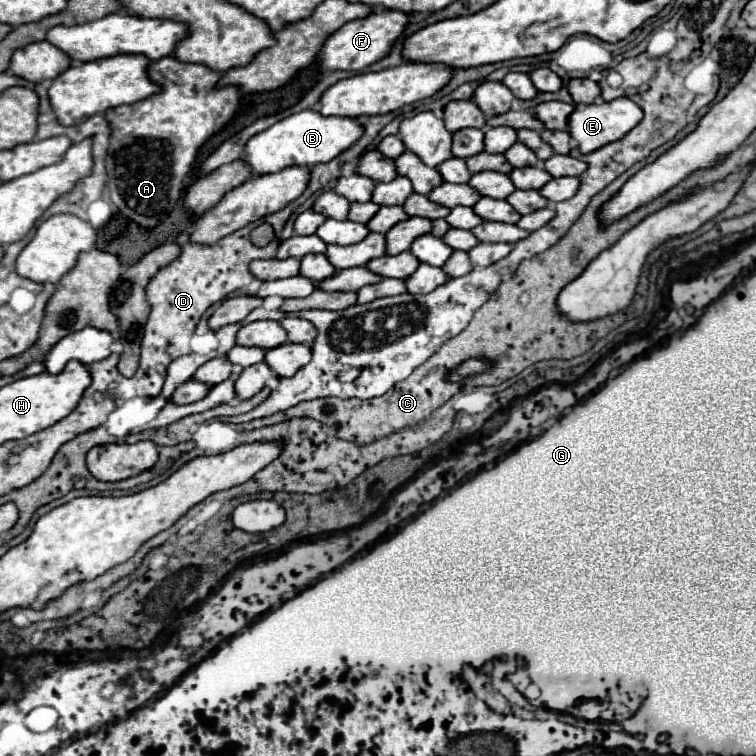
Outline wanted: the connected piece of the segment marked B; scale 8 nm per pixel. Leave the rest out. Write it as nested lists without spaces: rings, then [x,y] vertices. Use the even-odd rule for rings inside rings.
[[[318,111],[294,113],[272,127],[252,135],[244,147],[244,163],[252,169],[252,175],[276,173],[292,165],[312,167],[318,163],[328,163],[346,151],[362,135],[362,125],[358,119],[350,117],[322,117]]]

